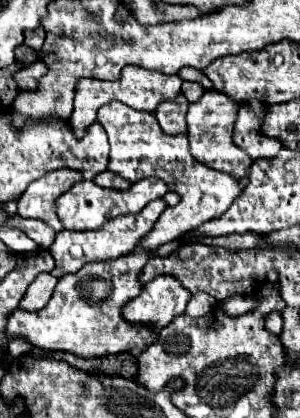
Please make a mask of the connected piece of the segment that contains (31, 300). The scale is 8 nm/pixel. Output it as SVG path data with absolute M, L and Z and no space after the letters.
M41 273L29 285L25 297L21 299L21 309L27 309L27 311L39 311L39 309L43 309L49 303L55 285L57 285L57 279L51 273Z

